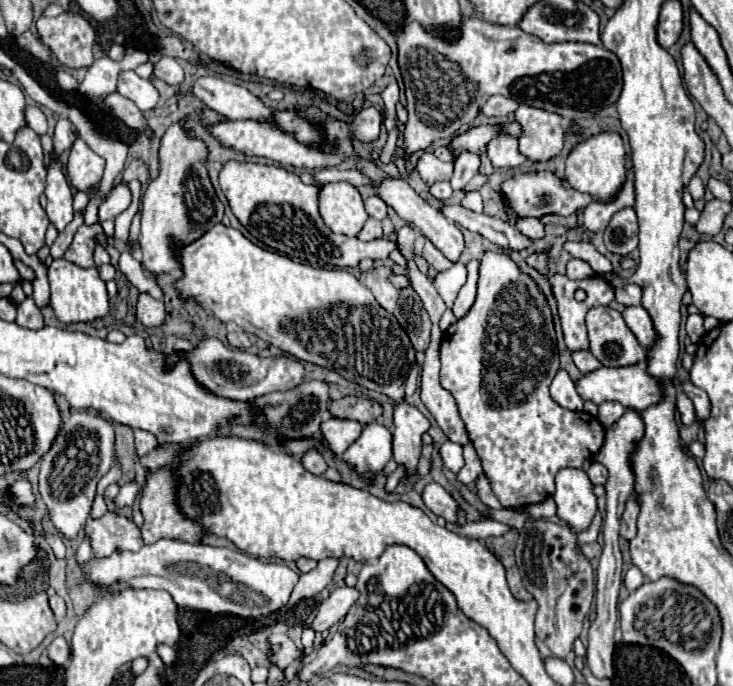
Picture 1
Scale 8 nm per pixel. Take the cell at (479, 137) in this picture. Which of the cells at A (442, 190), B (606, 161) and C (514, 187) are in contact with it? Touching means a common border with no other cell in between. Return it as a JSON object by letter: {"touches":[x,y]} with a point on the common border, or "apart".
{"A":"apart","B":"apart","C":"apart"}

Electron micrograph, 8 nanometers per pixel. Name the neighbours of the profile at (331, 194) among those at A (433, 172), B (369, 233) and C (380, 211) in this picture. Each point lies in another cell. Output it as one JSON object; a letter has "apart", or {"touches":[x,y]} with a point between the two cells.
{"A":"apart","B":{"touches":[362,226]},"C":{"touches":[365,209]}}

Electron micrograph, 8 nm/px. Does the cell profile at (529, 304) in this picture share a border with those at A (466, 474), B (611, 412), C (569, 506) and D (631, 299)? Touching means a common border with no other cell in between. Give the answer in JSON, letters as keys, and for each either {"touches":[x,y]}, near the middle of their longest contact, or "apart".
{"A":{"touches":[478,455]},"B":{"touches":[600,422]},"C":{"touches":[556,474]},"D":"apart"}

